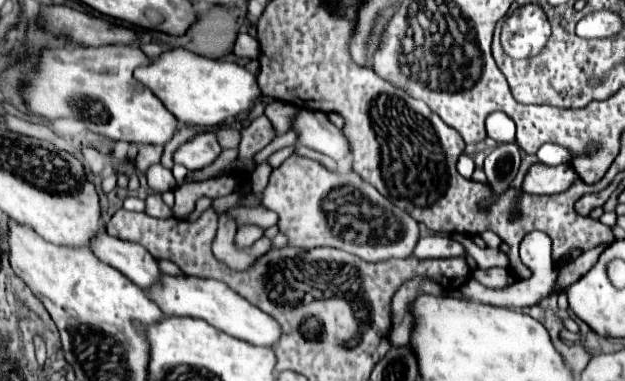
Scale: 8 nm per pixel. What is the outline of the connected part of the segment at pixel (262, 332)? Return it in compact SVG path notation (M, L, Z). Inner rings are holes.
M163 273L163 283L155 283L155 287L151 287L151 291L145 291L145 293L165 315L203 319L215 329L253 345L271 347L271 343L275 343L281 333L279 323L273 317L263 313L259 307L251 305L247 299L243 299L241 295L237 295L235 291L231 291L225 283L219 283L217 279Z

